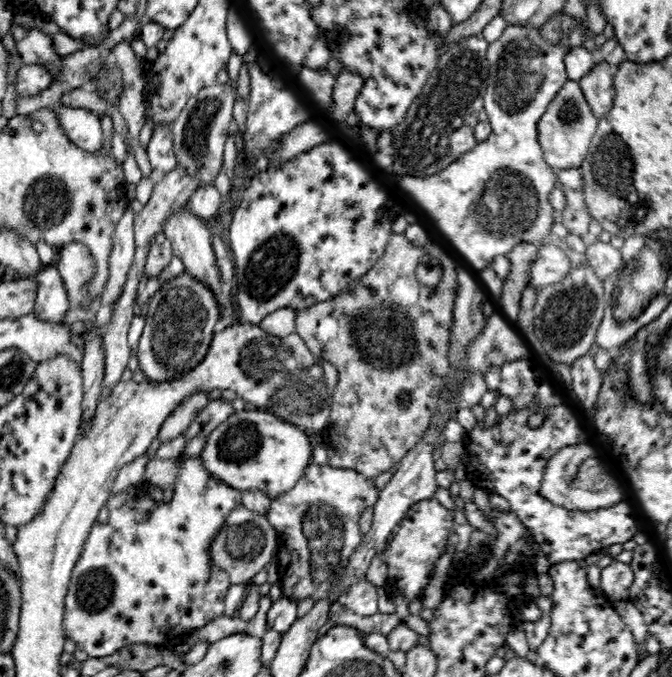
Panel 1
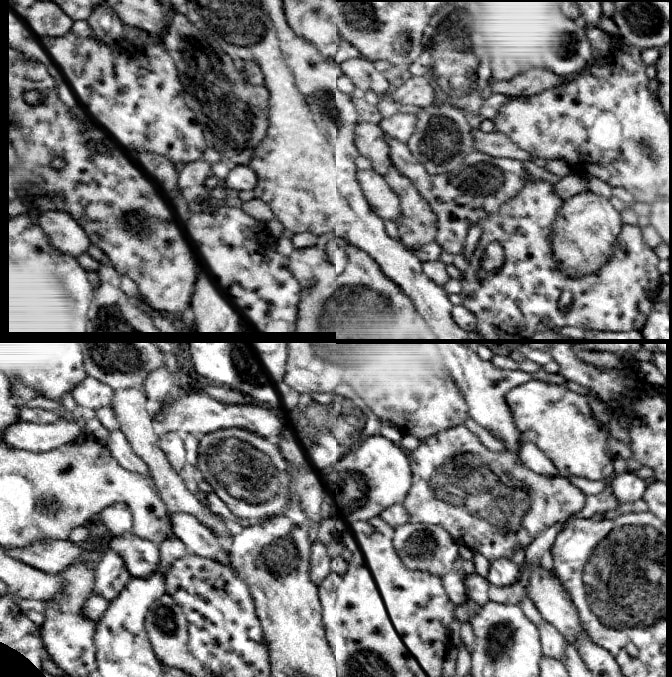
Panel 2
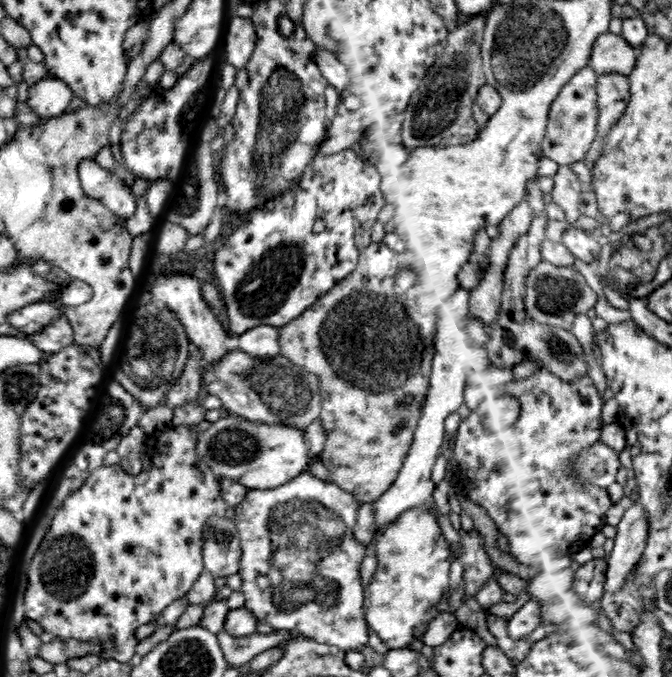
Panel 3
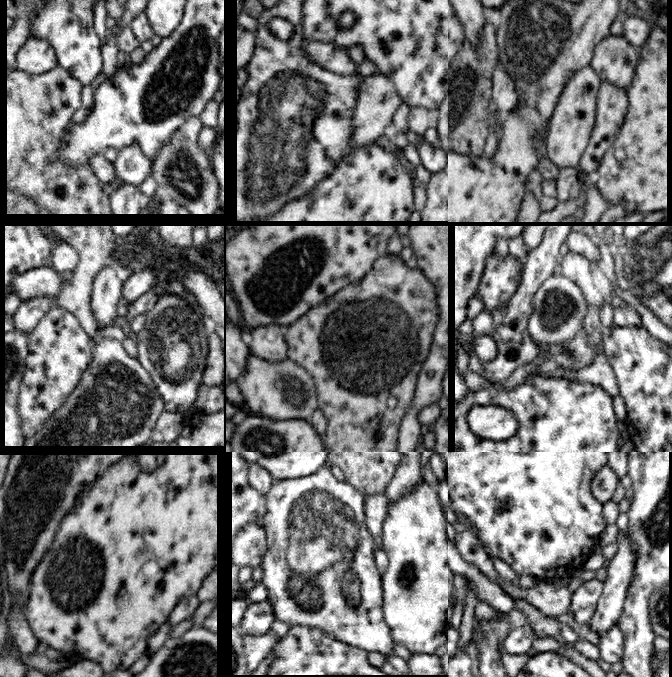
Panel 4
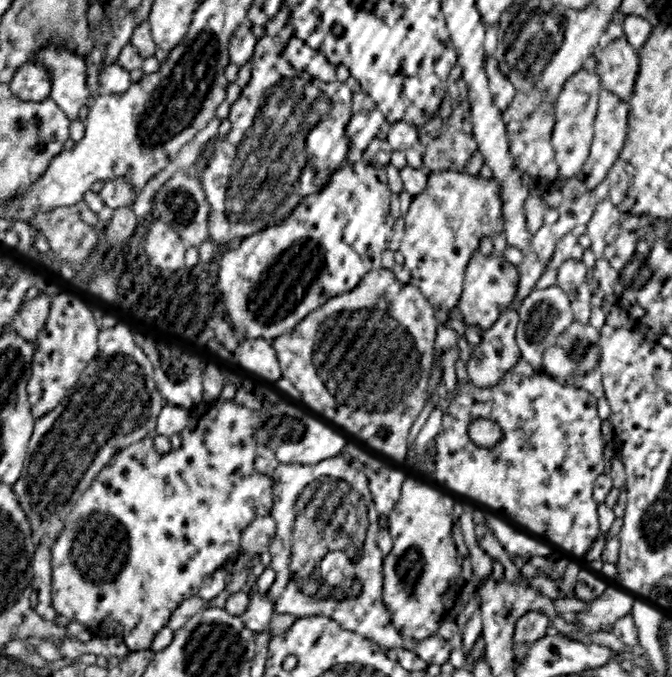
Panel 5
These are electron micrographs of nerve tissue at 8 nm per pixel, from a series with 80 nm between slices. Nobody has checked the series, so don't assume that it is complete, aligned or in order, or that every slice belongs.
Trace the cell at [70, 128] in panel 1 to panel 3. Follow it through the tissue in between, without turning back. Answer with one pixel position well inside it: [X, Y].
[100, 184]

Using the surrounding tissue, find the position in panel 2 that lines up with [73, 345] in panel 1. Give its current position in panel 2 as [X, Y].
[181, 557]

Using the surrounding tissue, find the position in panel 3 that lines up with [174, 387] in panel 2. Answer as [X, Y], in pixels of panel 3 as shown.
[183, 248]

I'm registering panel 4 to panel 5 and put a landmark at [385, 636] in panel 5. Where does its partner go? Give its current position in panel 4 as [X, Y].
[386, 652]

